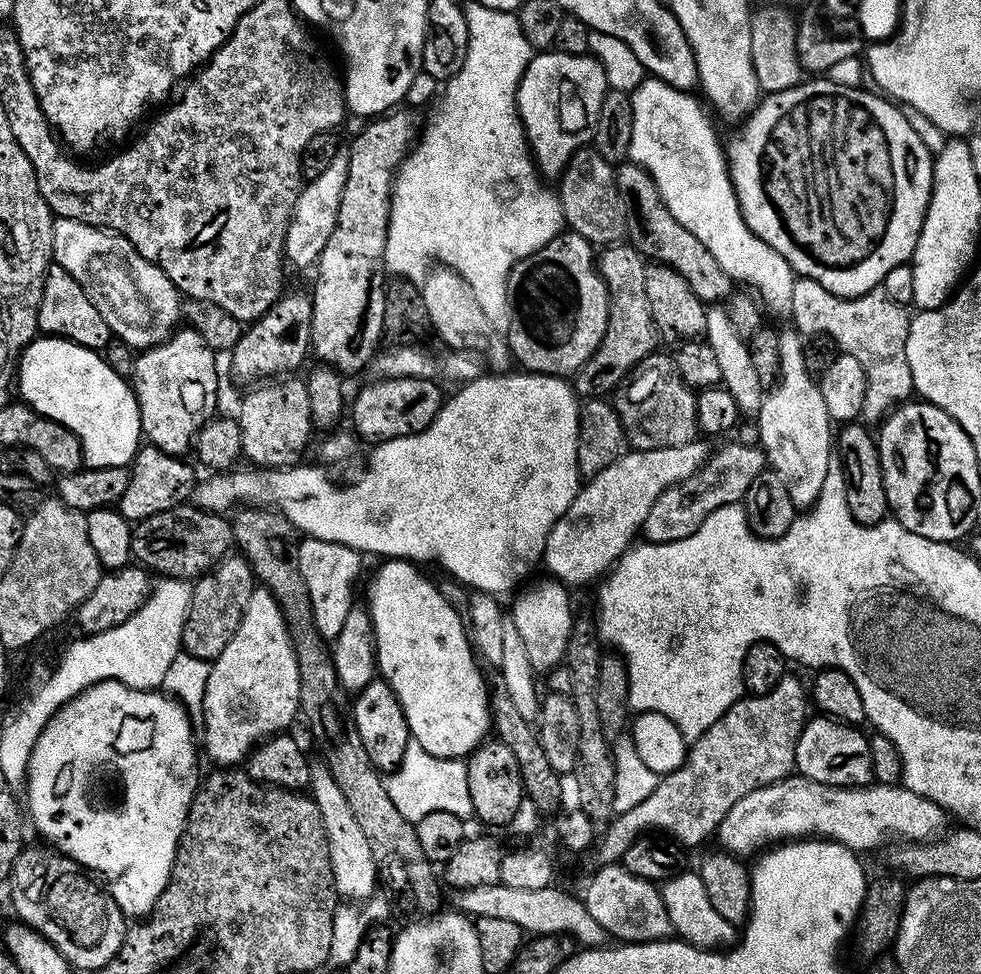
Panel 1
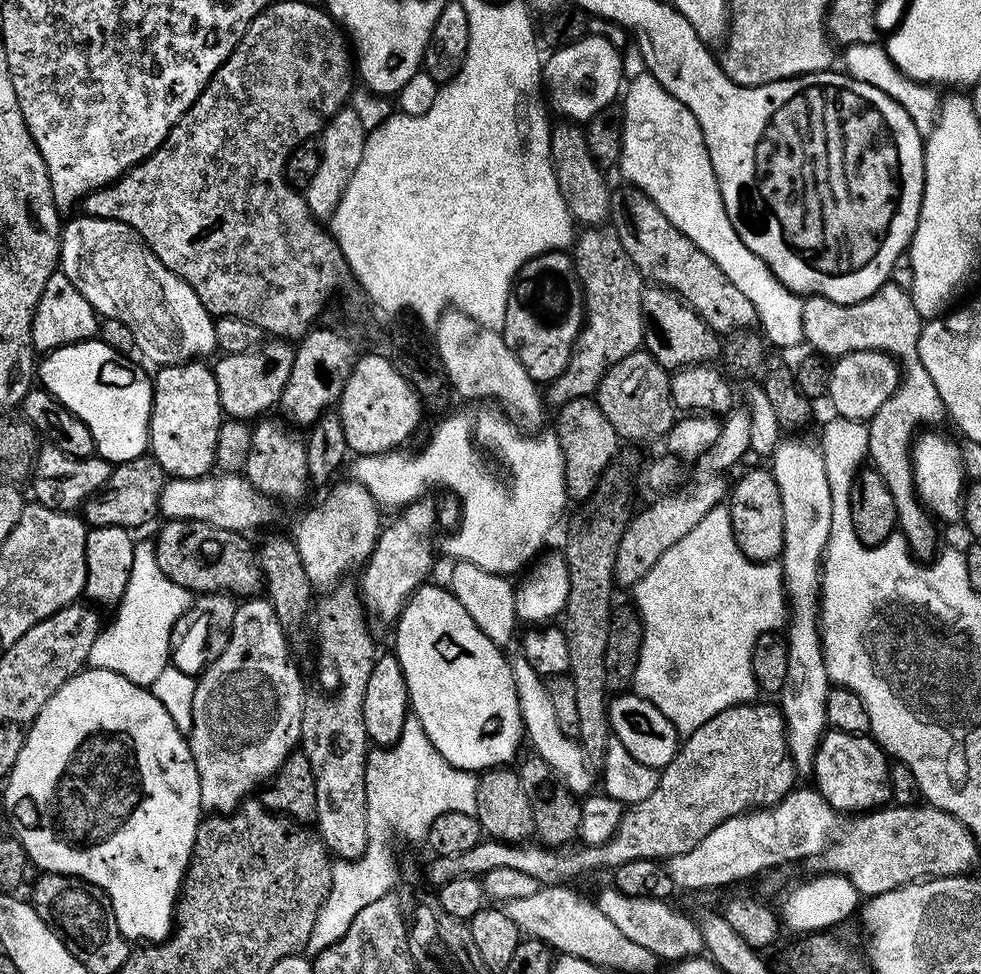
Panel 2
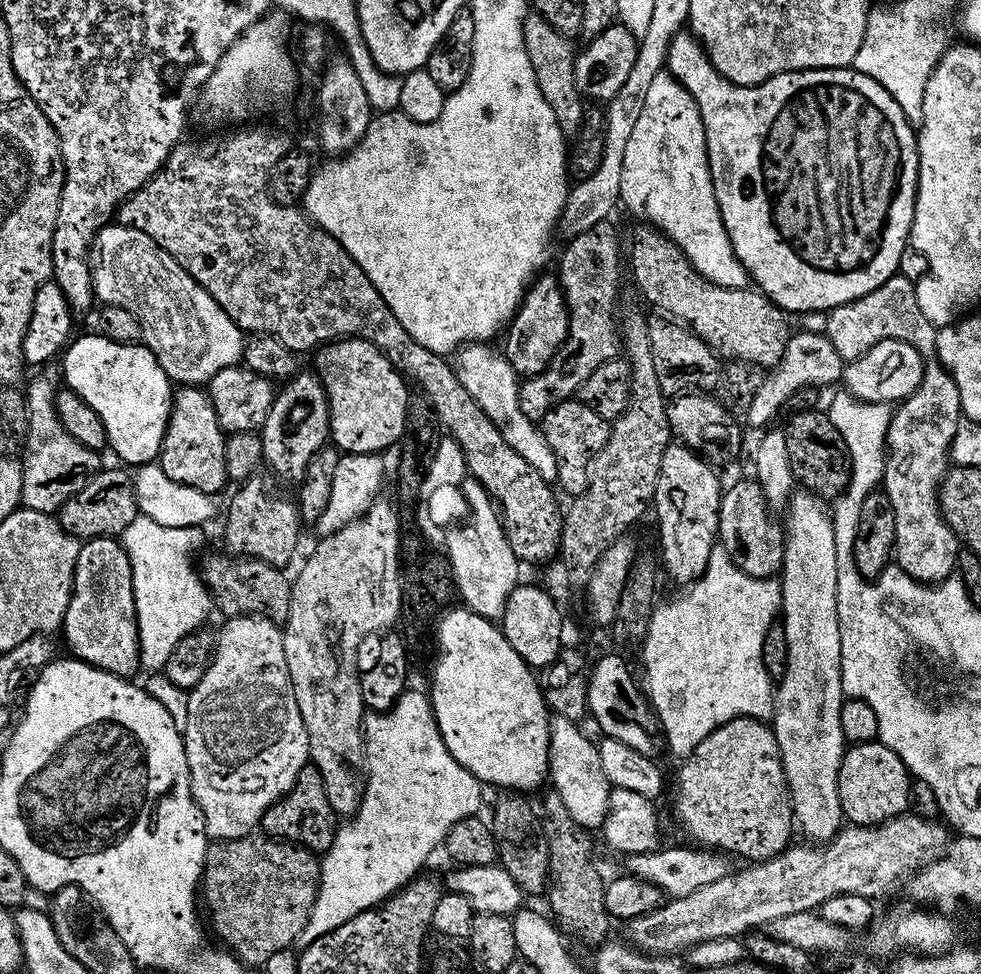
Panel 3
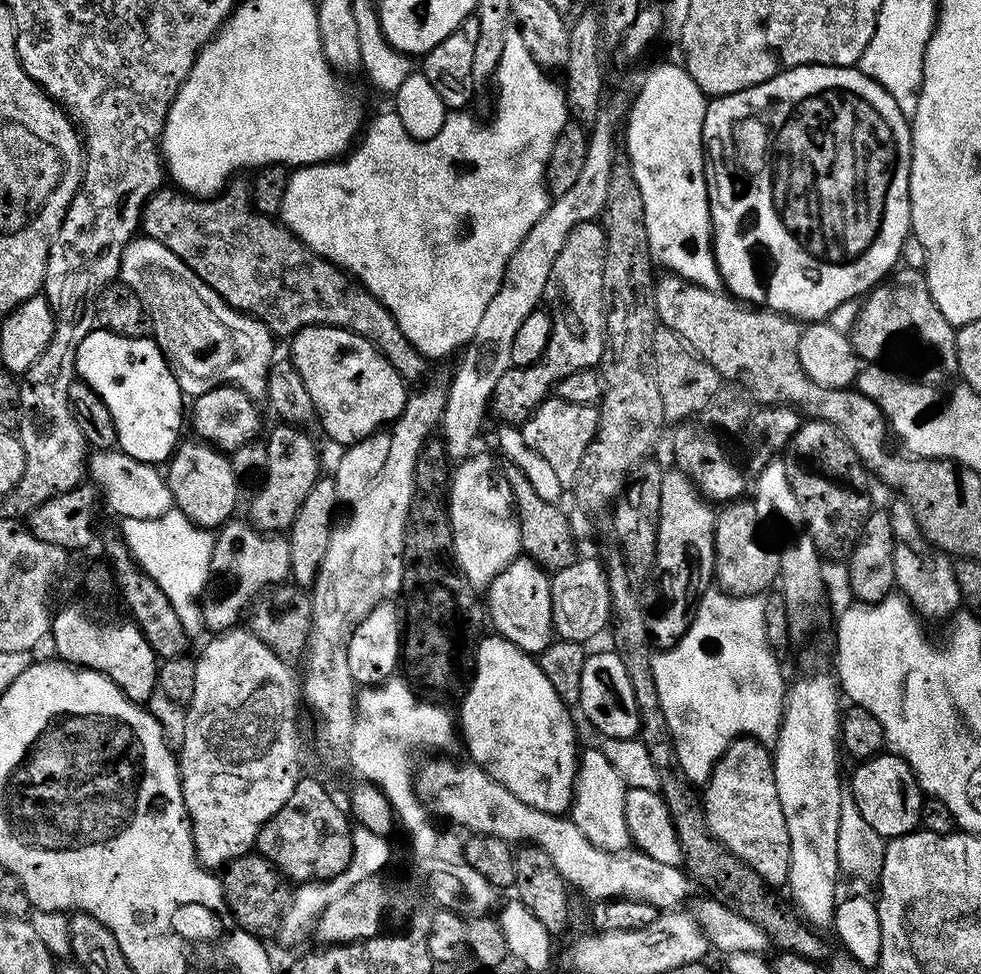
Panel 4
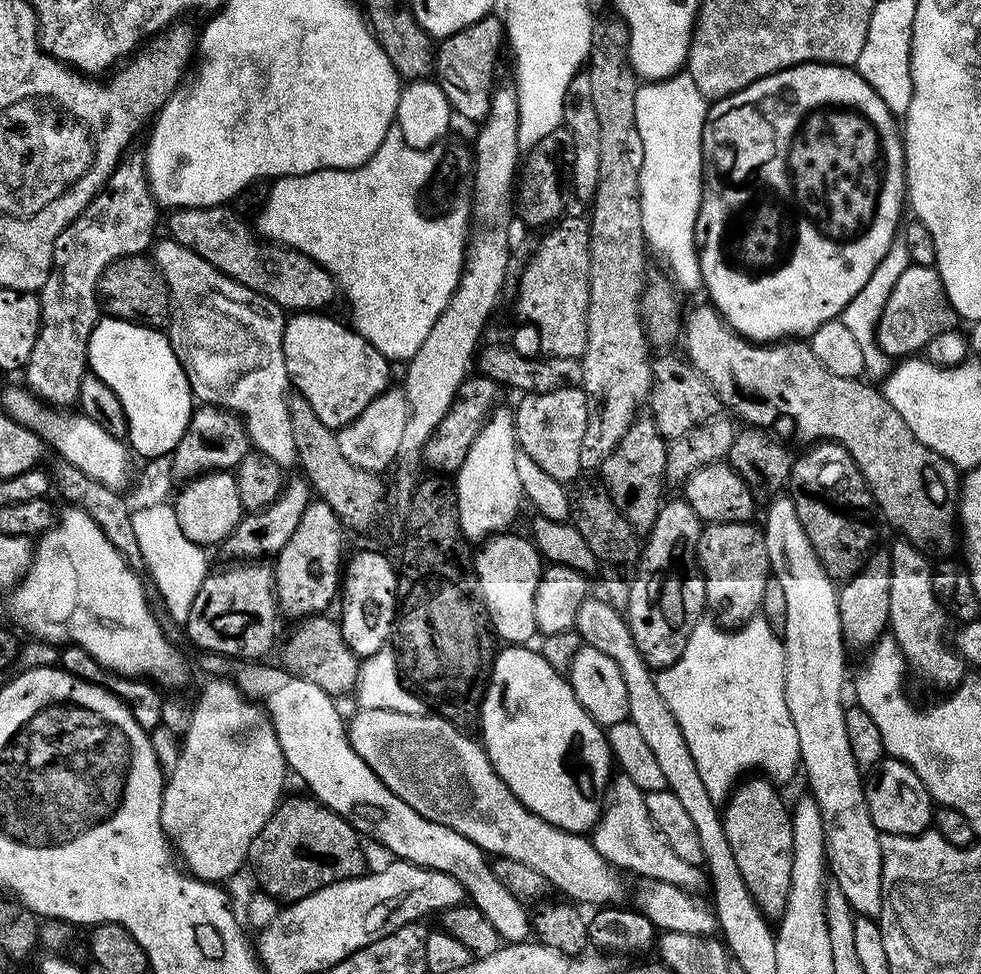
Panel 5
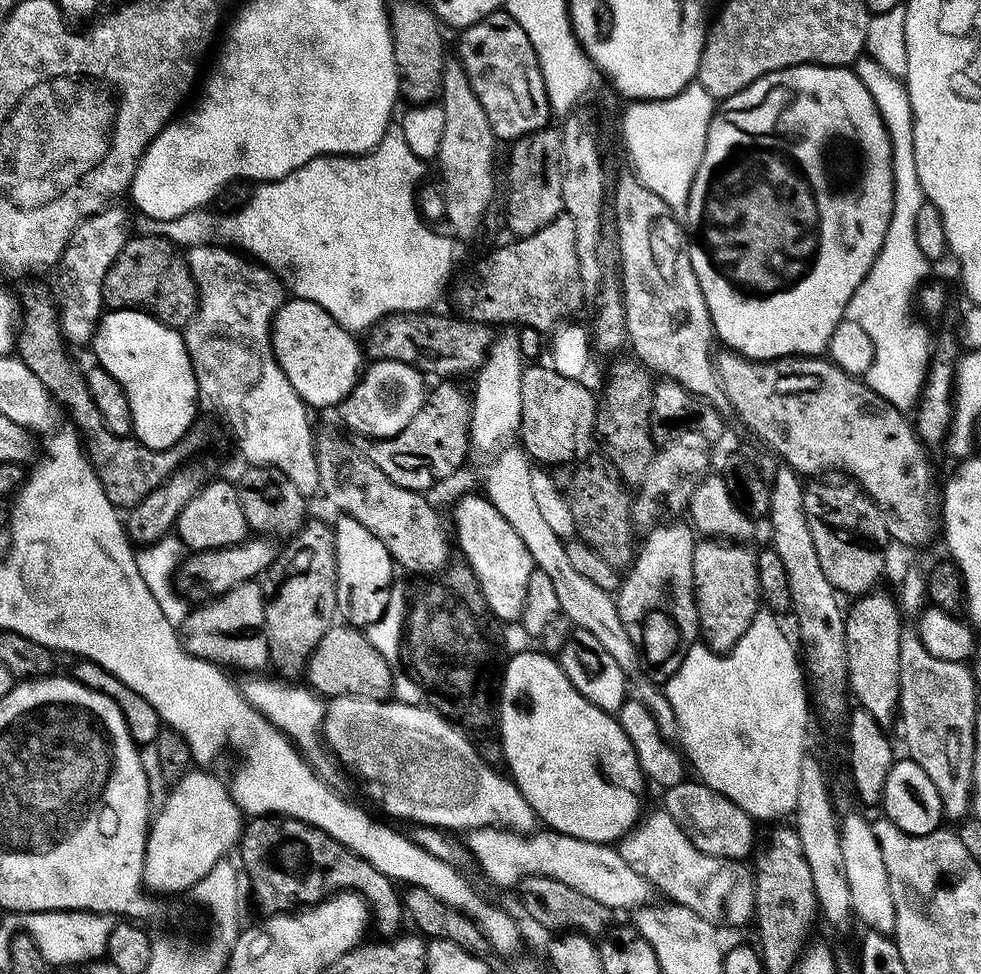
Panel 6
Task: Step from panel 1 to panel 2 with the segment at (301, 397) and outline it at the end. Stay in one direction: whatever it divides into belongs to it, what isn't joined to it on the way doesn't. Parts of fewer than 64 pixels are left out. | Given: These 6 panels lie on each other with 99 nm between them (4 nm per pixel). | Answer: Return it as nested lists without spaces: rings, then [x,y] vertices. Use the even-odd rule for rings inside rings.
[[[272,418],[255,421],[250,442],[250,458],[246,458],[242,475],[252,483],[257,492],[262,492],[269,498],[275,498],[277,501],[296,500],[310,487],[305,441],[301,437],[299,440],[295,436],[297,433],[283,419],[268,419]]]

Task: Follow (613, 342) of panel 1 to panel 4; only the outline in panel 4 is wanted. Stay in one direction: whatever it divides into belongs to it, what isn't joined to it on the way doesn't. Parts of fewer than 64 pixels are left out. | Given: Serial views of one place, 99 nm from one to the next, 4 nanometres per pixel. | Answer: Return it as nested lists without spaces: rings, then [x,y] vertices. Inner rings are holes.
[[[589,222],[578,225],[566,238],[566,246],[554,258],[554,267],[550,269],[550,278],[546,278],[546,290],[543,303],[552,318],[552,333],[550,342],[546,346],[544,356],[529,368],[512,368],[502,378],[498,378],[498,386],[494,386],[490,408],[497,412],[503,423],[513,426],[522,426],[529,420],[543,400],[549,399],[550,393],[555,389],[562,378],[568,374],[575,374],[578,370],[596,368],[604,359],[604,346],[606,333],[604,330],[604,254],[607,252],[606,234],[604,225],[600,222]]]

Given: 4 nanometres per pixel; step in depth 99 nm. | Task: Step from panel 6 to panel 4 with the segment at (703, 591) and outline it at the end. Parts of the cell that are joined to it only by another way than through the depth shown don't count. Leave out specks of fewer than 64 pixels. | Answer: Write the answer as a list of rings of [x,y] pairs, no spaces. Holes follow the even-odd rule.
[[[741,498],[733,500],[731,504],[725,504],[716,512],[716,533],[714,542],[716,543],[716,567],[714,569],[714,580],[721,589],[729,596],[758,596],[767,593],[773,583],[780,579],[780,554],[771,543],[764,541],[764,536],[760,533],[762,522],[756,513],[756,505],[751,499]]]

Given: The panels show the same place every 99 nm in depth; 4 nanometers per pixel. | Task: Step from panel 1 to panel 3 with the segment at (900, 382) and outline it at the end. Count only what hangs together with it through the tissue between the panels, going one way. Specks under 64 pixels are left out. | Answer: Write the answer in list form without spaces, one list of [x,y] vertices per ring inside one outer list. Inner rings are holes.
[[[899,274],[882,282],[882,286],[878,286],[870,294],[852,300],[849,304],[831,309],[827,313],[826,334],[841,354],[862,353],[877,340],[901,339],[902,342],[908,342],[910,346],[916,347],[924,360],[921,384],[912,394],[899,402],[892,414],[886,439],[882,490],[890,498],[890,506],[894,506],[895,567],[910,574],[910,578],[914,578],[919,584],[926,585],[940,584],[945,578],[953,575],[957,571],[958,557],[962,551],[960,540],[954,534],[954,530],[950,530],[950,526],[944,520],[944,515],[940,513],[938,489],[940,481],[944,479],[944,473],[950,467],[952,439],[958,426],[962,423],[962,413],[958,398],[958,386],[954,382],[954,378],[950,378],[950,374],[942,366],[936,353],[937,331],[936,325],[932,324],[926,318],[926,314],[922,314],[922,309],[918,307],[915,283]]]

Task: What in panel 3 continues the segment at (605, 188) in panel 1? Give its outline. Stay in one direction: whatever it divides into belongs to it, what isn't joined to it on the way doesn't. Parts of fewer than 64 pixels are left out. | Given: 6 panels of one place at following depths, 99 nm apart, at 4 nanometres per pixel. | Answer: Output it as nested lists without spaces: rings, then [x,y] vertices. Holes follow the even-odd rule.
[[[535,14],[524,18],[524,45],[526,58],[530,58],[530,66],[534,70],[534,78],[538,82],[538,90],[542,90],[542,98],[554,110],[554,118],[558,122],[565,137],[575,137],[577,130],[586,123],[585,101],[582,99],[580,87],[574,78],[577,49],[572,48],[573,41],[569,37],[558,34],[550,22]]]

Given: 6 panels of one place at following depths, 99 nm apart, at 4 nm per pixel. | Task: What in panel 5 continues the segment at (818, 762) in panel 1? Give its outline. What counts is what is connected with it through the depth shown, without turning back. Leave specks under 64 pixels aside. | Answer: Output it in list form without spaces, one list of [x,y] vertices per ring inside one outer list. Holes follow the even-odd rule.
[[[885,758],[871,769],[870,775],[864,786],[864,797],[877,832],[885,836],[922,836],[929,831],[934,801],[922,778],[914,774],[909,764]]]

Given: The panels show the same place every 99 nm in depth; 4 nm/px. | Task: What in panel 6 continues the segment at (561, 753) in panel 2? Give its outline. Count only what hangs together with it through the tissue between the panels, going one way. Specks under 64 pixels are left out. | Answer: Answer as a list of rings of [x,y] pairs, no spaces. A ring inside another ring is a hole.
[[[663,808],[645,818],[620,838],[616,846],[622,860],[636,874],[646,878],[669,901],[694,910],[707,921],[718,924],[724,917],[730,926],[744,926],[755,917],[754,878],[751,871],[728,858],[706,854],[695,846],[683,829]]]

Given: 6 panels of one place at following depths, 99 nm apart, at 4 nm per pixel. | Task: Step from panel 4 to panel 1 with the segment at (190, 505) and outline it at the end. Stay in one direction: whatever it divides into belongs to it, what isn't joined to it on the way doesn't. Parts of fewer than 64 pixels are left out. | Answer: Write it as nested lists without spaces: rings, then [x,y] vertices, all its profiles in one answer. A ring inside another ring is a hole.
[[[177,330],[164,343],[145,348],[135,357],[130,383],[140,411],[140,431],[151,447],[171,456],[183,457],[184,451],[193,447],[201,426],[217,415],[216,395],[220,392],[220,376],[216,373],[216,358],[217,353],[204,344],[203,339],[193,330]]]

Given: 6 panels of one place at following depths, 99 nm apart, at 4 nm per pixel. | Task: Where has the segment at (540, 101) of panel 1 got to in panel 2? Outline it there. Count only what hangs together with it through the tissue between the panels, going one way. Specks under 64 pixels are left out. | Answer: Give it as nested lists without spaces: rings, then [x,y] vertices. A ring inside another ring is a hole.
[[[589,34],[570,46],[555,49],[551,55],[542,64],[542,84],[551,111],[561,112],[565,121],[587,122],[621,95],[624,60],[606,37]]]

